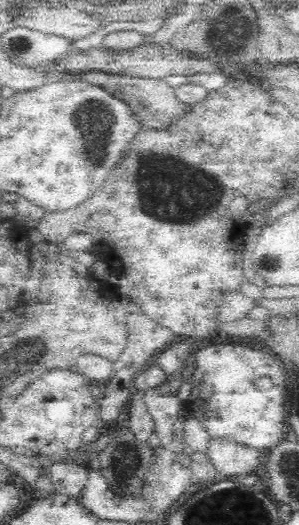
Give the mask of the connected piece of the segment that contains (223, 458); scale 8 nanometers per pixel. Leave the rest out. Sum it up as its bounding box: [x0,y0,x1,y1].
[206,437,263,475]

